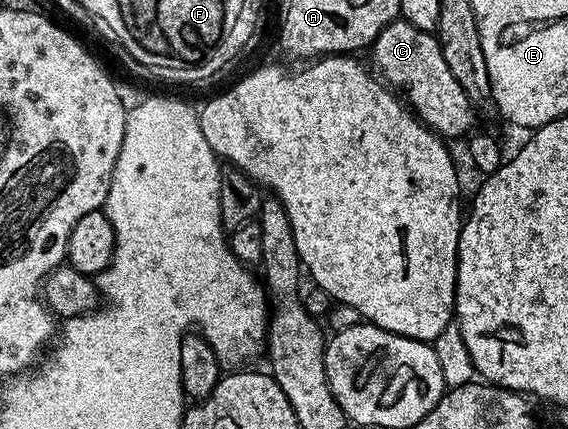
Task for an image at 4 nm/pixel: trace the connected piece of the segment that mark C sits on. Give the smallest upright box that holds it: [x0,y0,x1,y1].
[369,20,476,140]

